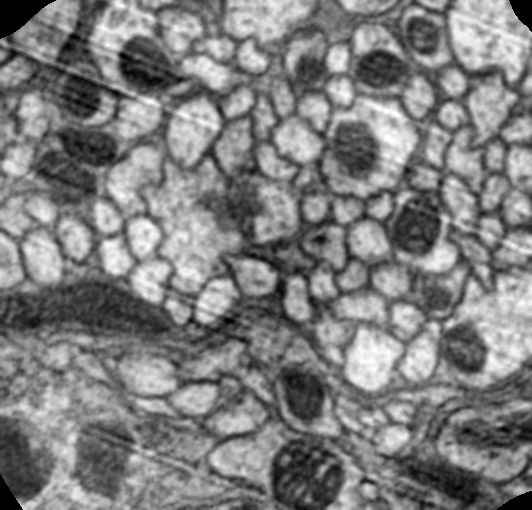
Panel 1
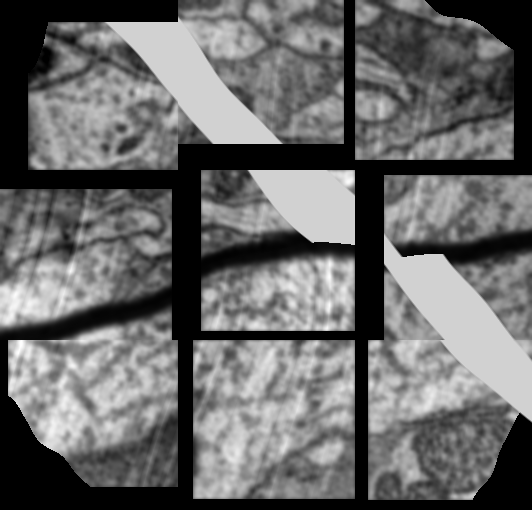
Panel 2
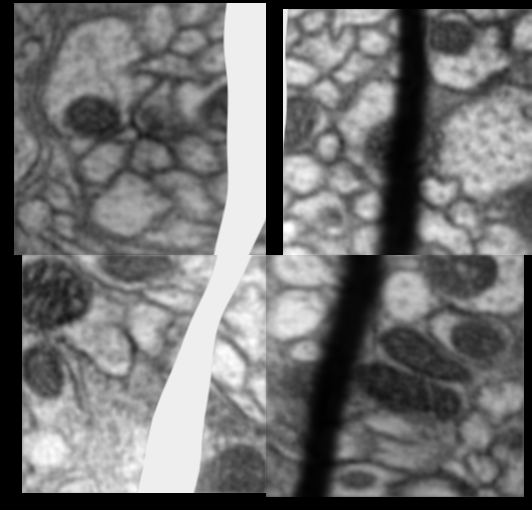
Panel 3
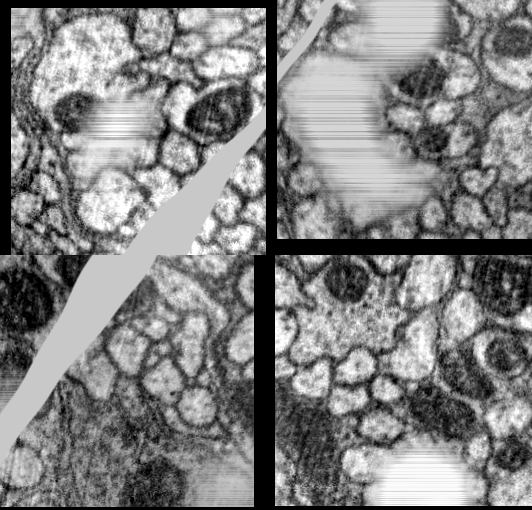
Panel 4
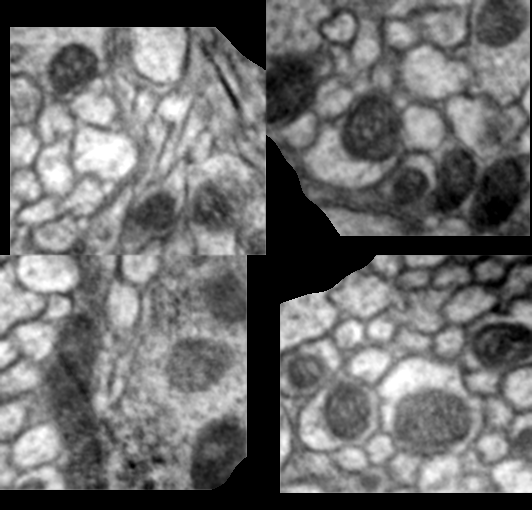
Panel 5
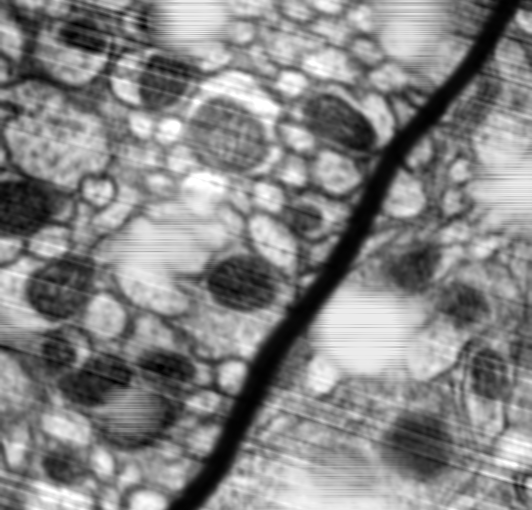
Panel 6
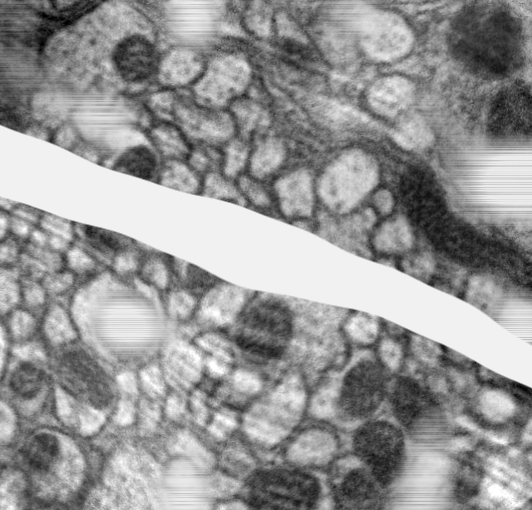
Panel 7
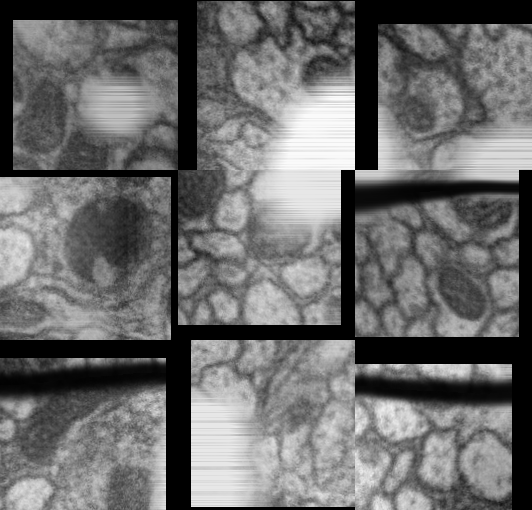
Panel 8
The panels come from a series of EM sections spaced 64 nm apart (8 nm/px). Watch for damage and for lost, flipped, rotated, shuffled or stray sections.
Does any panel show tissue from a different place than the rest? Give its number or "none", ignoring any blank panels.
2

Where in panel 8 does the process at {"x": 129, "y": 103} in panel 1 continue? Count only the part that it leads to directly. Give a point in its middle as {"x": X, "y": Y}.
{"x": 305, "y": 278}

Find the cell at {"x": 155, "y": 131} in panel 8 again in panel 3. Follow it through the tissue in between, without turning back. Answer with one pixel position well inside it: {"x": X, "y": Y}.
{"x": 482, "y": 470}

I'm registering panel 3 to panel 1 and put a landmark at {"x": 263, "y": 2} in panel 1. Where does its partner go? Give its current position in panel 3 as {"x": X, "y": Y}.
{"x": 487, "y": 156}

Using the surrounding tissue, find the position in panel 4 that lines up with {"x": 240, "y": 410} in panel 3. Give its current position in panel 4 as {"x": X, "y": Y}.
{"x": 167, "y": 425}

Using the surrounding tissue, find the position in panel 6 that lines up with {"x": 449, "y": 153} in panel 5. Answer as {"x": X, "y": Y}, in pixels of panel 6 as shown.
{"x": 110, "y": 355}

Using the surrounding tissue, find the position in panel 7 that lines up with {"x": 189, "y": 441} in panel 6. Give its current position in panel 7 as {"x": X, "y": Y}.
{"x": 429, "y": 370}

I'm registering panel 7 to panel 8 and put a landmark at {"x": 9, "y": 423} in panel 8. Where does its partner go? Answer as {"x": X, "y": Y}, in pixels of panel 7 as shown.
{"x": 388, "y": 206}

